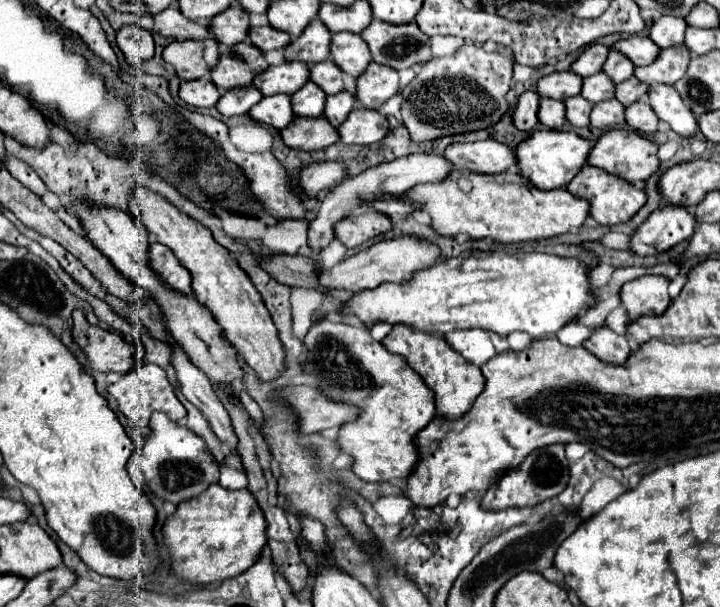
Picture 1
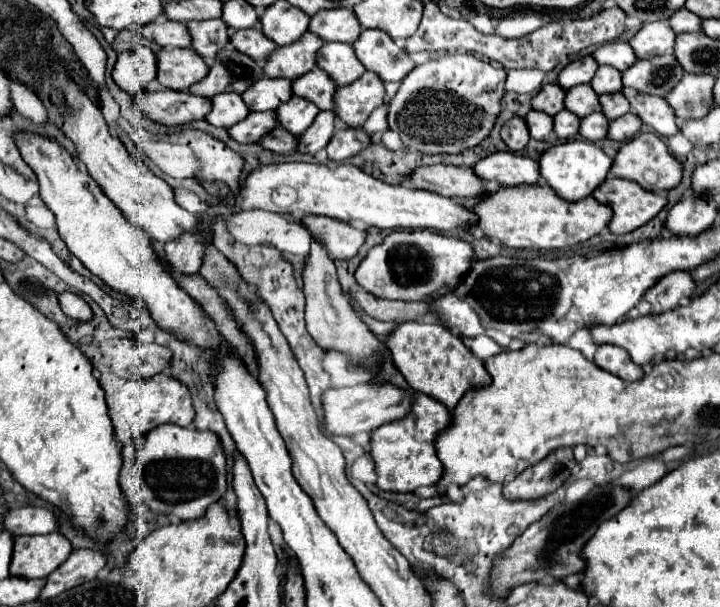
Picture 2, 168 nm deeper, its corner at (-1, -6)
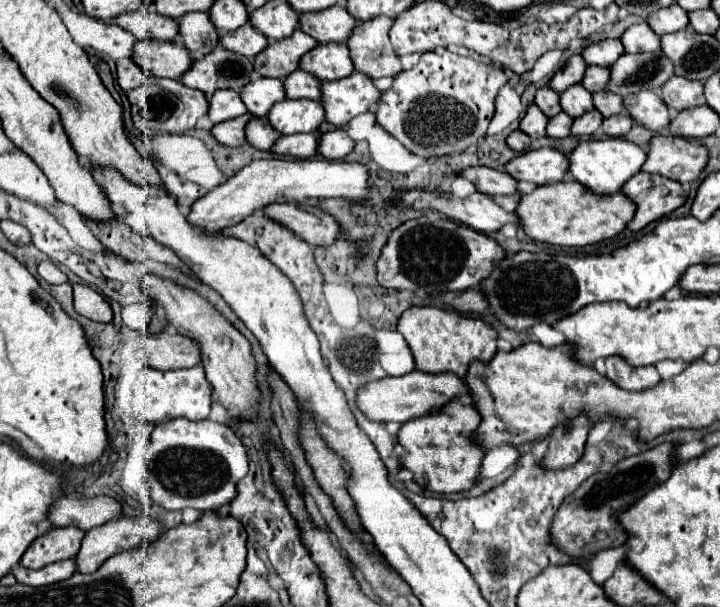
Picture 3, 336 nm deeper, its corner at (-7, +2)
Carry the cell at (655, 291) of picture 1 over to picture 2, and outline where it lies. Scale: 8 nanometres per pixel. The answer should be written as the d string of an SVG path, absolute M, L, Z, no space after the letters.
M672 272L666 274L666 278L660 278L652 290L646 290L644 300L650 302L652 314L662 314L678 306L678 300L682 296L692 296L694 292L694 280L686 272Z

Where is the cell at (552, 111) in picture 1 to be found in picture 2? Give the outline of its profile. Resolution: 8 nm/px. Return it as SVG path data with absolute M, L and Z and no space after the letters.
M530 110L526 114L526 124L528 124L532 138L546 140L546 142L554 140L554 120L552 120L552 116L546 116L544 112L538 112L538 110Z

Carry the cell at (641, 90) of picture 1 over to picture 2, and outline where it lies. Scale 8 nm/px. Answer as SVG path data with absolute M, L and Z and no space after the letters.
M622 92L616 94L604 94L600 96L600 104L602 104L602 112L614 120L618 116L624 116L626 112L630 112L630 102Z

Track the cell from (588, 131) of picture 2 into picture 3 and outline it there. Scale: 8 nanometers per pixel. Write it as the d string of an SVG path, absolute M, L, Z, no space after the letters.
M592 110L592 112L588 112L588 114L584 114L584 116L580 116L580 118L574 120L570 136L576 136L576 138L590 136L590 134L594 134L600 128L602 120L604 120L602 114L596 114L596 110Z

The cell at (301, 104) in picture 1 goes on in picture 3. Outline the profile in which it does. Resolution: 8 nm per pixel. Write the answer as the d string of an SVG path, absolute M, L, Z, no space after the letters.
M280 100L268 112L268 120L276 132L306 134L318 130L324 122L324 106L314 100Z

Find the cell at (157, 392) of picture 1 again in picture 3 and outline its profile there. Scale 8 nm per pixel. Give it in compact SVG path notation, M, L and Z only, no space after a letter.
M148 368L144 374L144 380L136 384L136 392L132 398L132 410L138 418L144 418L148 422L168 422L174 418L188 418L188 420L204 420L210 414L212 406L212 386L206 380L204 368L182 368L182 370L154 370Z

